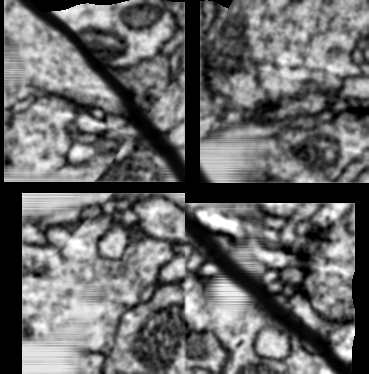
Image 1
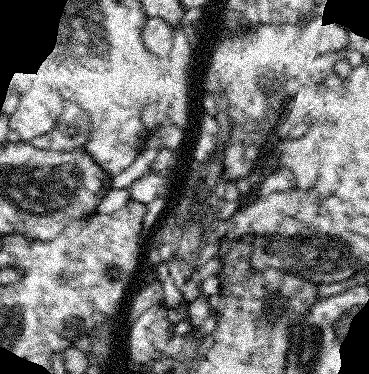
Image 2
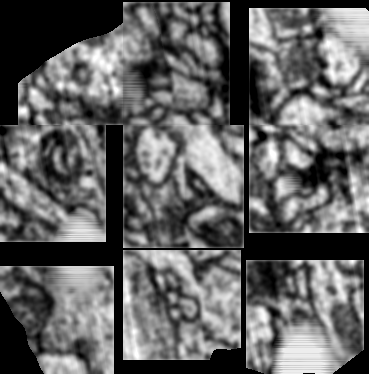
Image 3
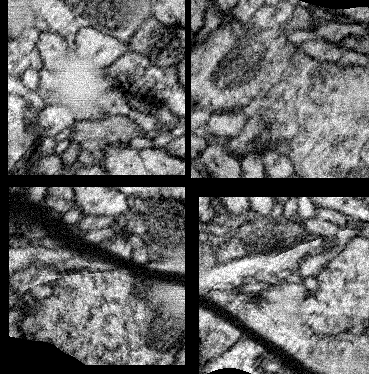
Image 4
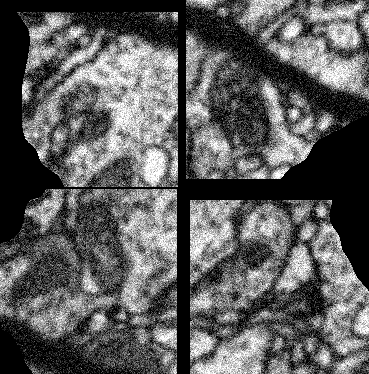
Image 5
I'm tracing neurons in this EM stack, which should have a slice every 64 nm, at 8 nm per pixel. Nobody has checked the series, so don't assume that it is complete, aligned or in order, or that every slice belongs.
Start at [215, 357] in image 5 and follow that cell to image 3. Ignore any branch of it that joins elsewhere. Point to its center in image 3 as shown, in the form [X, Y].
[194, 140]

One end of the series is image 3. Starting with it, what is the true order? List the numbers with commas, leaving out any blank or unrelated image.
3, 4, 1, 2, 5

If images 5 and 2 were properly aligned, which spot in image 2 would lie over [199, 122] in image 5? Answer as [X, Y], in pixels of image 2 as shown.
[25, 227]

